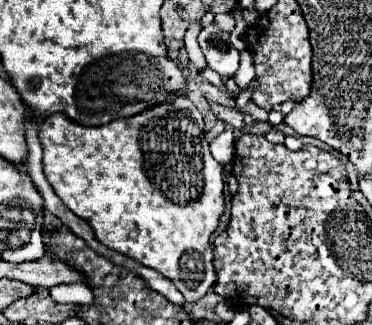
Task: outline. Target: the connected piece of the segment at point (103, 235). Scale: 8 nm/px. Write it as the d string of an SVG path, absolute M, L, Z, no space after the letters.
M180 95L172 105L158 105L156 109L148 109L148 113L140 113L140 117L128 117L128 119L120 119L120 121L112 121L104 127L84 127L84 125L78 125L70 119L66 119L62 113L54 113L50 117L44 119L42 127L40 127L40 143L42 143L42 151L44 151L44 175L46 179L50 181L54 193L62 199L62 203L74 213L78 215L80 219L84 219L92 231L94 231L94 237L108 249L112 251L118 251L126 257L132 257L136 263L144 265L144 267L150 267L154 271L158 271L160 275L164 275L166 279L170 279L172 283L178 283L178 285L184 285L182 287L182 293L186 297L186 301L196 301L200 297L206 295L206 291L214 285L216 281L216 273L214 273L214 267L212 267L212 253L206 253L210 249L210 235L216 231L218 227L218 221L224 213L224 197L222 197L222 165L212 157L210 153L210 147L208 147L208 141L204 139L204 131L200 129L198 133L194 131L194 121L198 119L196 115L196 107L188 101L188 97Z

